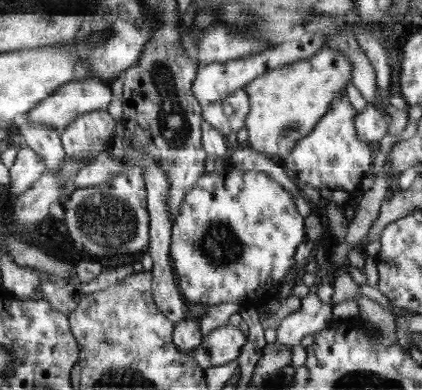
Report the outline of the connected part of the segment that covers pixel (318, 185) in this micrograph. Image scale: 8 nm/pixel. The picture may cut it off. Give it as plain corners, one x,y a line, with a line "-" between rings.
347,95
339,97
337,101
333,101
327,115
317,123
313,133
297,141
293,151
285,159
281,159
281,165
289,175
317,189
321,199
327,203
343,205
343,201
355,197
359,179
369,171
371,165
369,143
357,133
355,117
357,111
349,103

